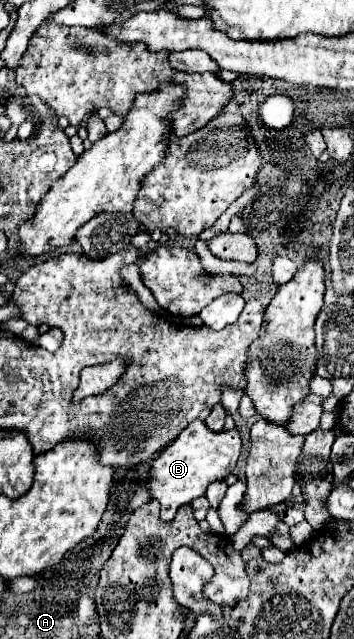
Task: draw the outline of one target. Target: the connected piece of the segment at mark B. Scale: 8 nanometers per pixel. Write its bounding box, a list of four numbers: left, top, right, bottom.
[146,421,242,521]

